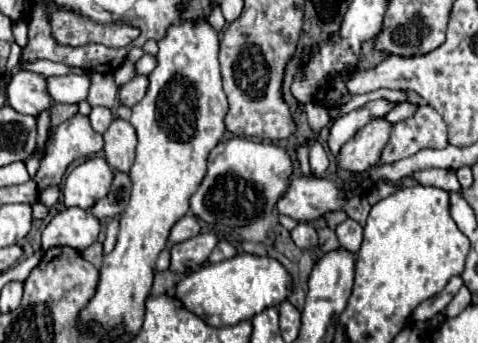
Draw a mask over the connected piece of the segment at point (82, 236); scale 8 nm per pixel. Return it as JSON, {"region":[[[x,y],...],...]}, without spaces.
{"region":[[[67,208],[57,212],[41,234],[41,246],[45,250],[53,246],[71,246],[83,252],[91,246],[101,232],[99,220],[83,208]]]}

